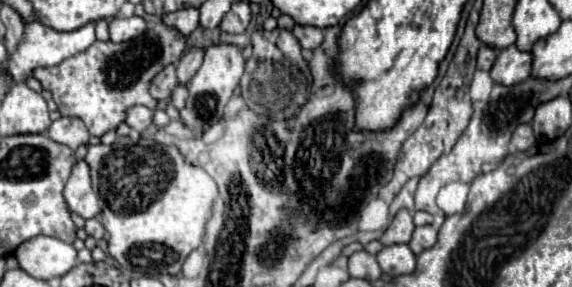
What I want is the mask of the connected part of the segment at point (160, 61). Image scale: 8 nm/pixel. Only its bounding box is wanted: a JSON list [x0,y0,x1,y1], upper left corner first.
[34,22,186,136]

